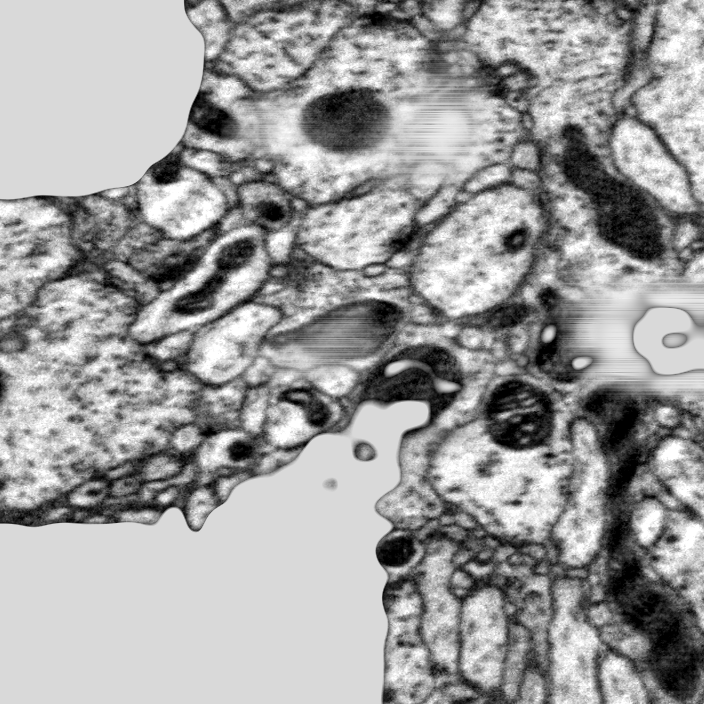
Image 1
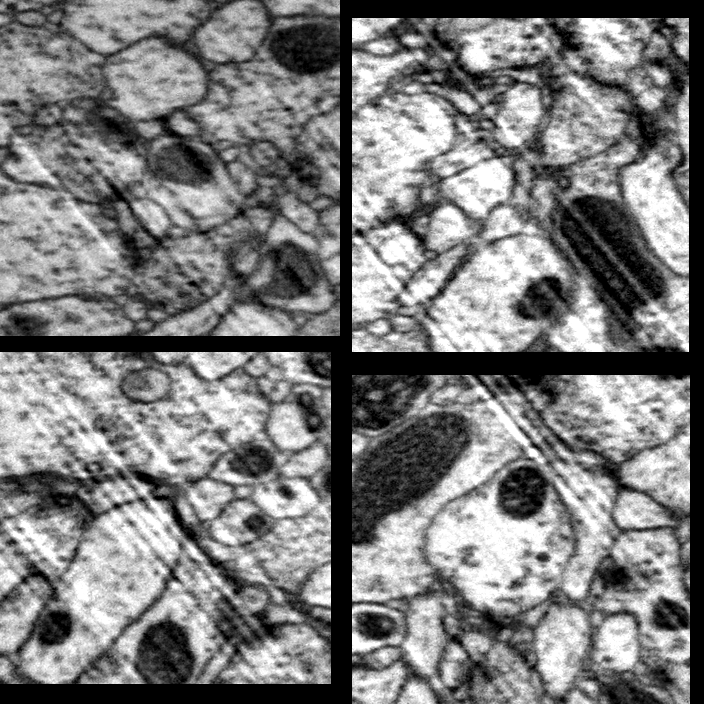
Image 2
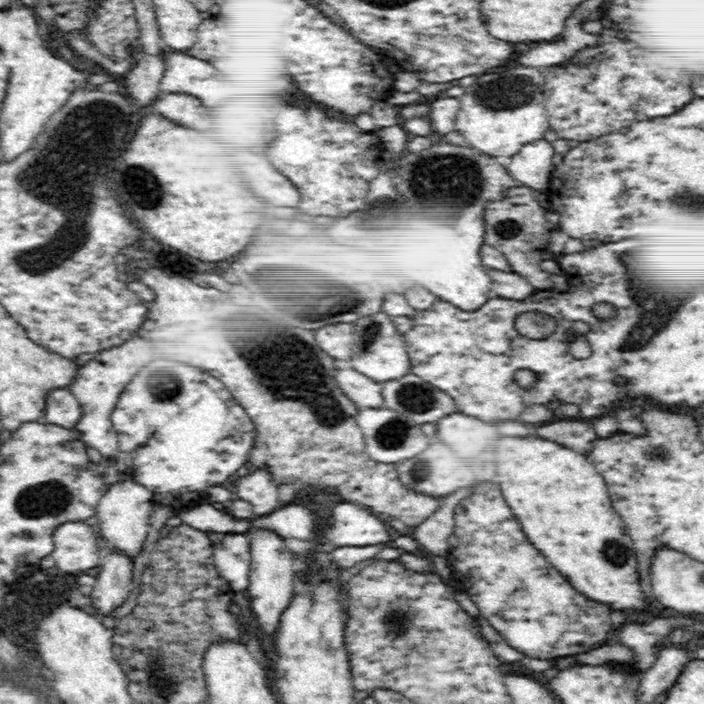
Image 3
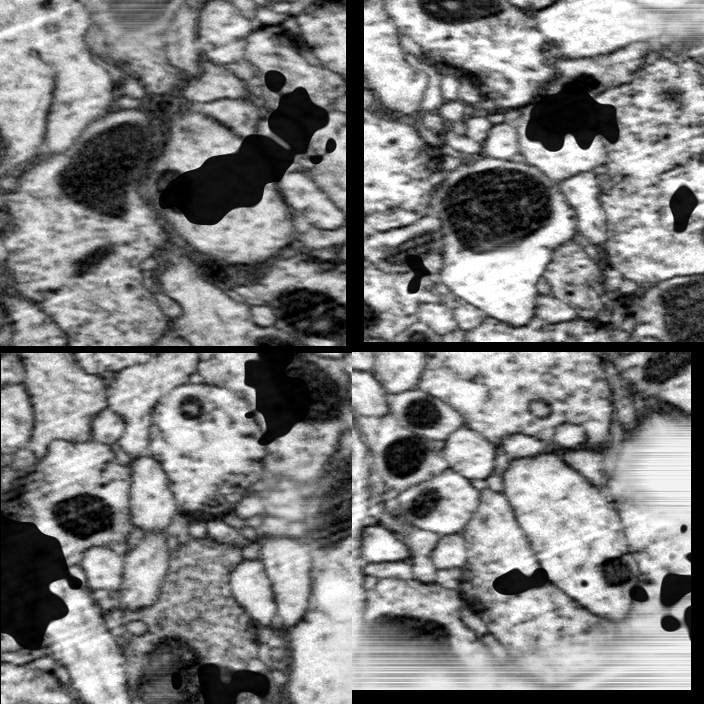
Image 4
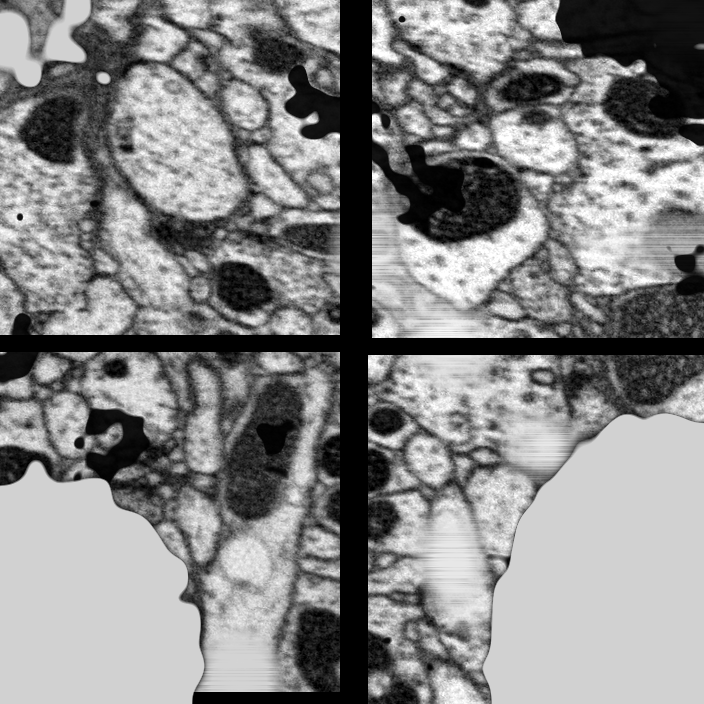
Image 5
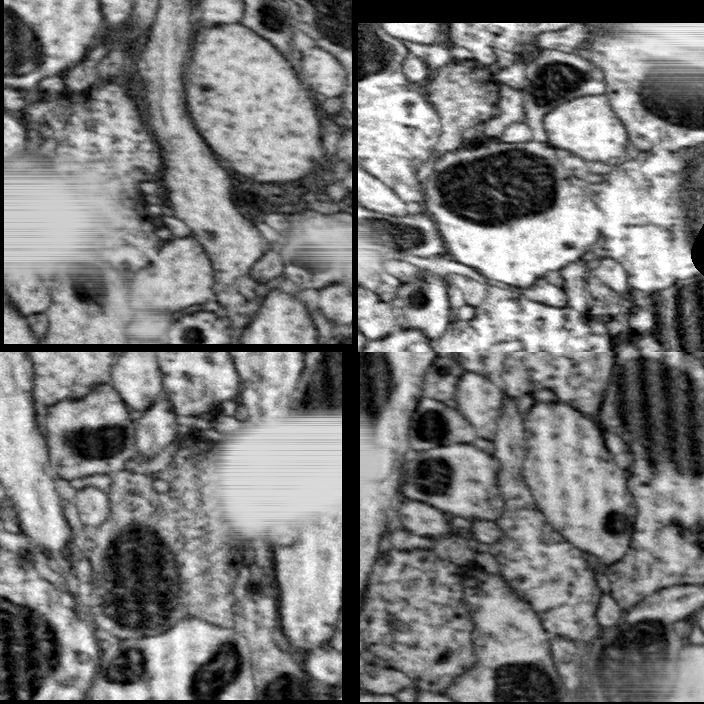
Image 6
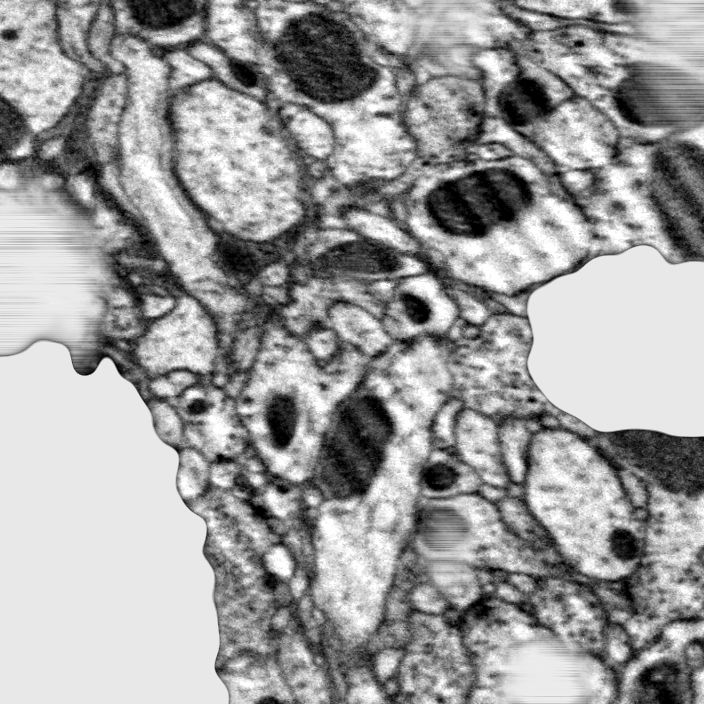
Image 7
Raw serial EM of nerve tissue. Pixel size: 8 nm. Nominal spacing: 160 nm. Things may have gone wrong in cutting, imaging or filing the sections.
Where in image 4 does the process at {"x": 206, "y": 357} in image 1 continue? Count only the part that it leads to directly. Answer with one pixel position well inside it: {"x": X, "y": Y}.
{"x": 501, "y": 229}

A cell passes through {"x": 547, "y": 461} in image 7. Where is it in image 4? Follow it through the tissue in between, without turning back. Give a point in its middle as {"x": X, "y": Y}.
{"x": 579, "y": 542}

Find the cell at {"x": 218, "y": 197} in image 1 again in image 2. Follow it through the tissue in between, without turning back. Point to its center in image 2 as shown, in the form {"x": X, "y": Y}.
{"x": 185, "y": 177}

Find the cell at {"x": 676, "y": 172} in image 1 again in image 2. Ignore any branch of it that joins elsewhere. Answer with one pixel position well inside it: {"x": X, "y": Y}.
{"x": 648, "y": 195}

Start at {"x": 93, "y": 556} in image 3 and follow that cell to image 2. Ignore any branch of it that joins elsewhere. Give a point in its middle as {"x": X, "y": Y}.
{"x": 615, "y": 646}

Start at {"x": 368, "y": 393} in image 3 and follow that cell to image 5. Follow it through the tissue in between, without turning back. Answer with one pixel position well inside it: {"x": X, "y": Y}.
{"x": 273, "y": 358}

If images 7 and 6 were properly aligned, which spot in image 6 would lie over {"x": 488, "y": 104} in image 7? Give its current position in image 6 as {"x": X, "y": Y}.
{"x": 512, "y": 85}

